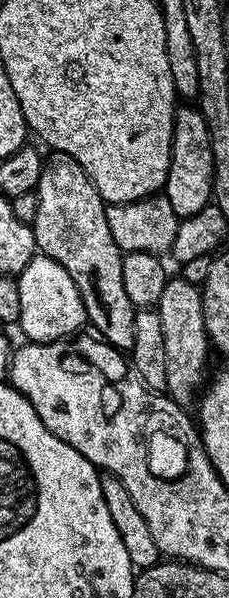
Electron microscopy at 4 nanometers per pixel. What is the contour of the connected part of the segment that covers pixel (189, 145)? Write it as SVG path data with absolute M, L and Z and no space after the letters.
M190 104L179 105L174 112L172 156L164 193L179 220L196 216L200 208L212 202L212 143L208 140L208 124L204 124L202 113Z

